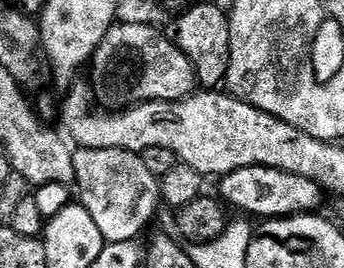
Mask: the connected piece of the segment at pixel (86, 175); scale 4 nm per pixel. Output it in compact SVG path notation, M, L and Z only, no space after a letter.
M78 147L74 151L74 183L76 195L82 207L92 213L103 240L106 243L119 243L129 239L138 239L141 231L150 223L154 210L160 207L160 179L144 165L141 154L124 149L88 149Z

